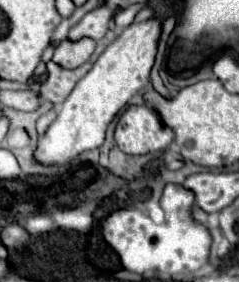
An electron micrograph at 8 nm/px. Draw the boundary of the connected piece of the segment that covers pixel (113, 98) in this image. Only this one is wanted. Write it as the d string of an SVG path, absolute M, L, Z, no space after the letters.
M149 19L143 23L131 23L119 37L103 51L93 63L93 69L75 85L71 95L61 105L57 119L49 129L39 135L37 149L33 153L39 165L65 165L79 157L83 151L99 149L105 139L105 131L113 117L129 103L129 99L149 85L149 71L155 63L157 41L161 35L161 21Z

